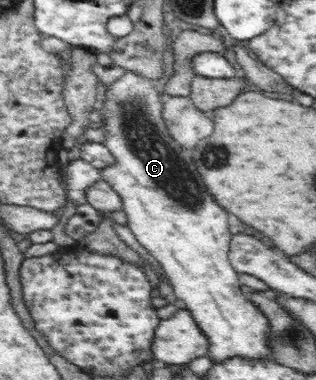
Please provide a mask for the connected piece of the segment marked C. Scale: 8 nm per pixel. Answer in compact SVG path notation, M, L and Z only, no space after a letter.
M126 70L117 81L105 90L105 104L99 110L100 120L95 126L105 129L103 144L115 156L115 165L99 169L105 180L121 197L127 227L149 254L161 264L173 286L174 295L182 307L192 315L203 336L209 340L207 356L214 363L231 357L246 361L271 358L269 320L241 290L239 273L229 260L232 234L229 231L228 213L211 197L204 181L195 169L191 152L183 149L170 135L162 116L161 94L155 83L138 73Z

